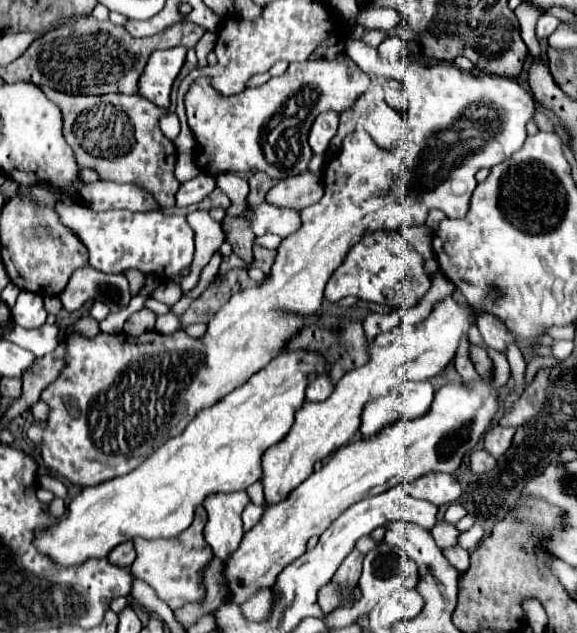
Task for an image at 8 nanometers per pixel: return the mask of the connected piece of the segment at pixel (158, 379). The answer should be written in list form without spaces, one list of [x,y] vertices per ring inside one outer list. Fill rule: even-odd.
[[[347,39],[347,55],[361,67],[361,70],[372,73],[372,71],[379,71],[384,76],[397,79],[401,81],[403,85],[403,91],[405,91],[405,97],[409,101],[409,109],[407,109],[407,119],[405,119],[405,135],[407,135],[407,141],[405,145],[393,149],[393,151],[385,151],[385,149],[379,149],[373,139],[369,137],[369,133],[363,129],[363,127],[357,127],[351,135],[347,135],[343,139],[343,145],[337,153],[337,157],[327,165],[325,169],[325,195],[319,203],[307,207],[307,209],[301,209],[299,211],[299,217],[301,217],[301,227],[291,233],[291,237],[283,239],[279,249],[277,249],[277,257],[275,257],[275,263],[269,271],[269,279],[263,281],[261,285],[257,287],[249,287],[249,289],[243,289],[239,293],[235,293],[221,309],[219,313],[209,321],[209,327],[207,327],[207,333],[205,337],[201,339],[193,339],[189,337],[185,331],[175,331],[171,335],[161,335],[157,331],[151,331],[151,333],[143,333],[141,337],[131,337],[131,335],[125,335],[125,333],[115,333],[115,335],[109,335],[109,333],[97,333],[95,337],[85,337],[83,333],[75,331],[71,333],[67,339],[65,339],[65,367],[61,369],[59,377],[41,393],[41,401],[49,405],[49,415],[47,415],[47,421],[45,425],[37,425],[33,423],[29,429],[27,429],[27,437],[35,443],[35,445],[41,445],[41,457],[45,461],[47,467],[51,467],[53,471],[61,473],[63,477],[67,477],[71,483],[77,483],[81,487],[89,487],[89,485],[97,485],[97,483],[103,483],[107,479],[113,479],[113,477],[119,477],[119,475],[125,475],[129,471],[133,471],[135,467],[141,465],[143,459],[147,459],[155,447],[163,445],[163,441],[179,435],[187,425],[189,421],[195,417],[195,413],[199,409],[205,409],[205,407],[211,407],[215,405],[221,397],[225,397],[227,393],[231,393],[231,389],[243,385],[243,381],[247,381],[247,377],[255,375],[259,369],[263,369],[271,359],[275,359],[289,343],[291,337],[295,337],[303,327],[305,327],[305,319],[307,317],[313,317],[319,313],[319,307],[323,303],[323,289],[331,277],[331,273],[339,267],[339,263],[345,259],[345,255],[349,253],[349,249],[363,239],[365,233],[373,233],[373,231],[379,231],[379,229],[385,229],[385,231],[399,231],[401,227],[405,225],[423,225],[425,219],[427,219],[427,213],[429,209],[441,209],[445,211],[447,217],[465,217],[467,209],[469,209],[469,199],[471,199],[471,193],[475,191],[475,173],[479,171],[479,167],[493,167],[493,165],[499,165],[503,163],[507,157],[511,157],[515,151],[519,151],[525,143],[525,125],[527,121],[533,117],[535,113],[535,103],[533,103],[533,95],[523,89],[515,79],[509,79],[509,77],[499,77],[499,75],[473,75],[473,73],[467,73],[467,71],[461,71],[459,67],[455,67],[453,63],[437,63],[437,65],[423,65],[423,63],[413,63],[413,61],[397,61],[397,63],[391,63],[391,61],[381,61],[377,51],[369,45],[365,45],[363,41],[357,41],[357,39]]]

